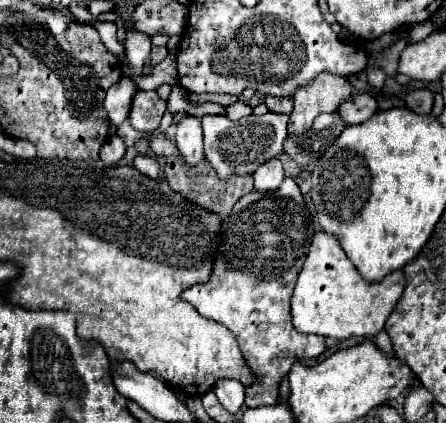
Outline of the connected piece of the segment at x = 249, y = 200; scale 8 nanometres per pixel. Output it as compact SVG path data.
M285 179L277 191L251 191L241 197L231 215L221 223L221 235L225 237L225 245L221 245L221 255L215 255L215 267L207 283L197 283L183 291L183 301L189 301L199 315L213 319L225 325L237 339L239 349L247 367L251 369L255 381L245 387L245 405L277 405L279 403L279 385L283 377L289 373L295 359L315 359L325 351L325 337L321 335L305 335L299 333L291 323L289 299L299 275L299 269L305 261L311 237L313 237L311 215L303 201L303 195L293 179Z

